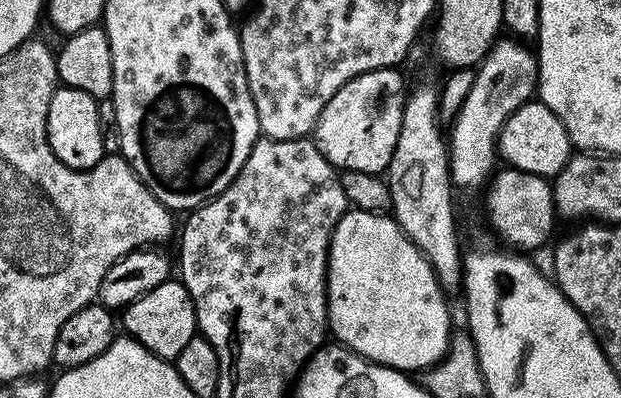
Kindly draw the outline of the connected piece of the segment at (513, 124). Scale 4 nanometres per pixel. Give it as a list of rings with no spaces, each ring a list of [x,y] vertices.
[[[540,99],[527,101],[502,124],[496,149],[501,160],[502,157],[506,160],[507,166],[547,179],[554,178],[572,155],[572,146],[568,131],[564,131],[564,123],[560,123],[560,119],[556,119],[554,112]]]

